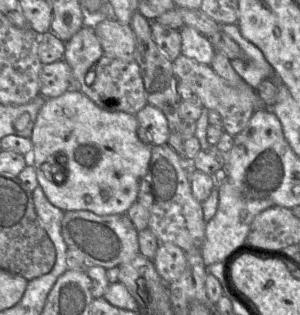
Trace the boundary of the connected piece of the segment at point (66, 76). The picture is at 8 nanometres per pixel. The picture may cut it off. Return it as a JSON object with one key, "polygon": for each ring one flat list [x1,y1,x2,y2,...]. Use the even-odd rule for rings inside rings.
{"polygon":[[64,59,43,65,40,74,40,94,43,97,61,96,72,87,72,70]]}

